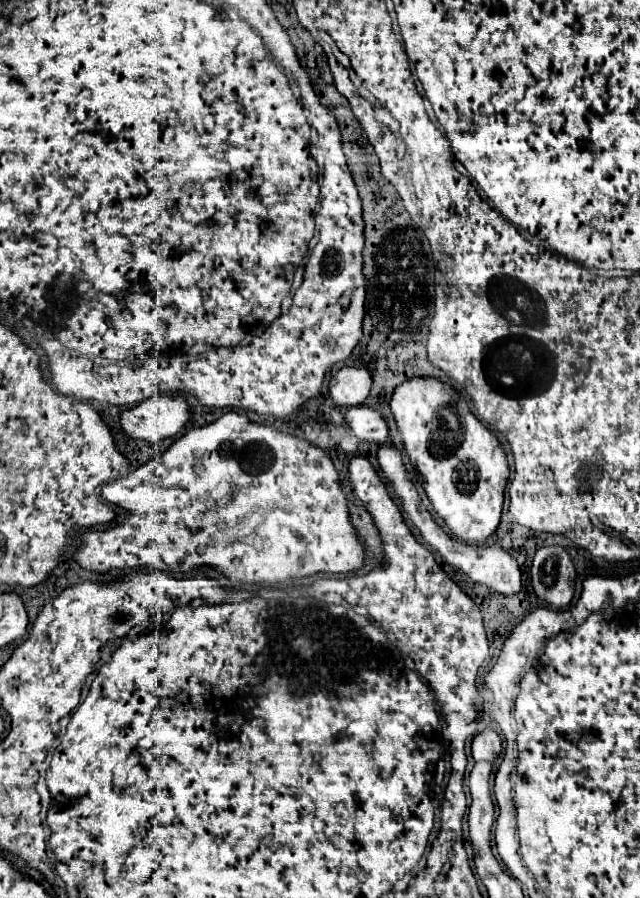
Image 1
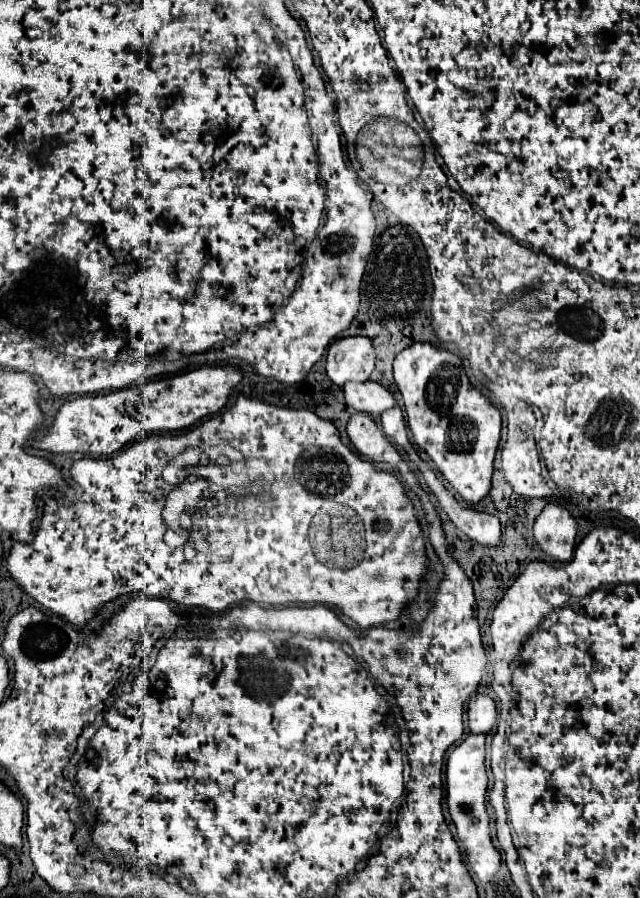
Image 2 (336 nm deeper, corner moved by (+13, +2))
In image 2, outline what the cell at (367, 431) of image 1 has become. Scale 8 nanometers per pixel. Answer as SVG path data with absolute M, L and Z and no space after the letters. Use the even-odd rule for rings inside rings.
M374 381L346 383L344 397L346 397L346 405L354 407L360 413L368 413L372 417L378 417L394 407L392 393Z

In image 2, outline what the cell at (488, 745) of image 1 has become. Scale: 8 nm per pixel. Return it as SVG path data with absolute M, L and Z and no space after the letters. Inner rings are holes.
M478 695L468 703L468 727L472 735L490 733L496 725L496 707L494 701L486 695Z

